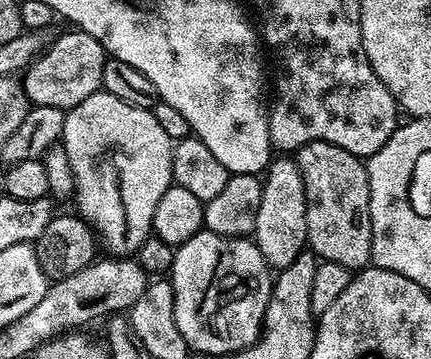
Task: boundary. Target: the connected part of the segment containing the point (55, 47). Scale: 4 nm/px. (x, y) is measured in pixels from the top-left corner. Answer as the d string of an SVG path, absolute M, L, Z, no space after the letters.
M69 30L63 36L49 41L48 47L29 67L24 76L26 95L36 106L52 106L69 110L80 106L84 98L96 94L102 88L107 54L92 38L92 34L81 30Z

